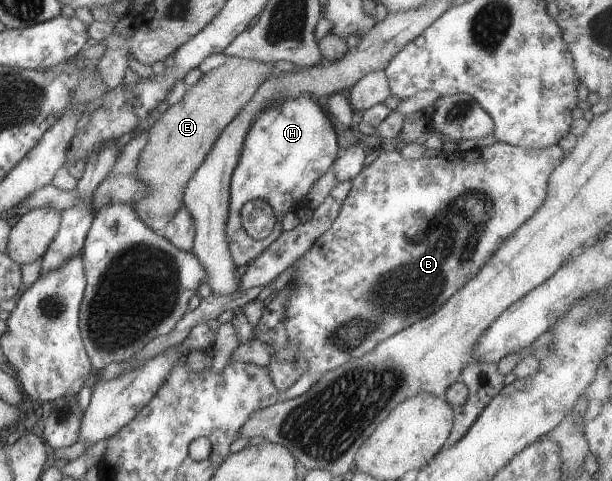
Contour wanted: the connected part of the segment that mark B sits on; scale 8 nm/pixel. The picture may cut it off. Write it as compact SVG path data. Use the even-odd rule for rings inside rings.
M496 142L492 146L476 147L468 151L456 151L456 152L446 152L441 151L437 156L432 158L422 157L419 159L406 159L399 152L389 152L383 150L380 153L375 154L372 161L367 162L361 171L352 179L353 187L351 188L350 194L346 197L346 200L342 203L340 212L338 213L338 218L330 225L330 228L326 232L323 232L318 240L314 241L314 244L301 256L300 262L298 262L298 270L294 272L293 277L290 281L289 286L289 300L287 301L287 320L285 327L287 328L287 336L292 339L295 343L298 343L299 351L303 352L303 355L307 358L307 365L309 366L309 372L315 374L316 376L321 376L326 371L330 369L335 369L336 367L342 366L342 364L347 363L350 359L358 358L362 356L365 352L370 352L377 344L382 341L389 339L391 336L402 332L409 326L412 326L415 322L421 321L431 314L434 314L442 305L454 296L461 288L466 286L467 282L470 282L471 278L476 276L476 273L487 263L489 257L491 257L498 247L505 241L509 236L512 236L517 229L519 229L527 220L530 220L531 216L542 206L547 195L547 188L549 183L550 173L562 162L565 157L565 153L562 151L559 145L550 145L546 148L541 149L529 149L520 148L508 143Z

